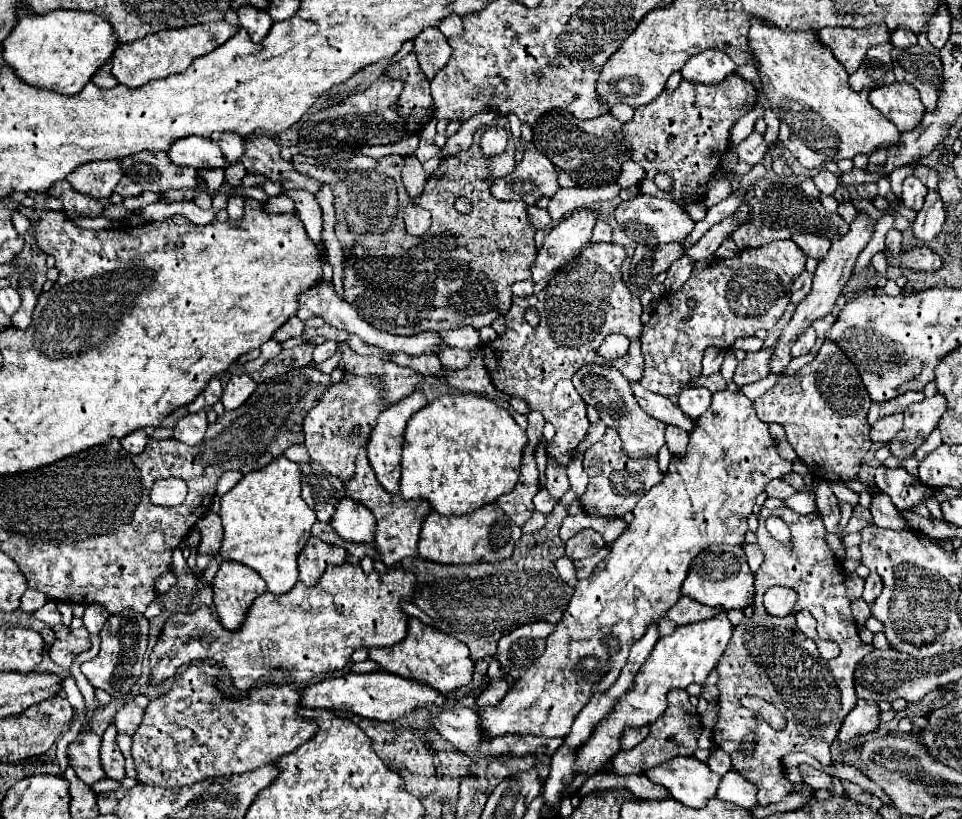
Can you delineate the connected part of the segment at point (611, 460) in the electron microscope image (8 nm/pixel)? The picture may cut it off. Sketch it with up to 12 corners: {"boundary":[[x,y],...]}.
{"boundary":[[615,429],[585,451],[583,511],[623,517],[663,479]]}

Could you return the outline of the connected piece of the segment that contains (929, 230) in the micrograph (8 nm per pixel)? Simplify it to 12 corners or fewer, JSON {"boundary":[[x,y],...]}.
{"boundary":[[929,191],[913,223],[917,241],[929,243],[945,223],[943,203]]}

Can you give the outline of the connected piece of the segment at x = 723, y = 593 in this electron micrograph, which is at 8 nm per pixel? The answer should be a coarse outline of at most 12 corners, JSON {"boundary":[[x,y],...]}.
{"boundary":[[713,545],[693,559],[683,595],[709,607],[753,605],[741,547]]}

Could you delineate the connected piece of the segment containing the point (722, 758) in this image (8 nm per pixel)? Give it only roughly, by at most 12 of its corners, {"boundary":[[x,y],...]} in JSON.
{"boundary":[[713,749],[707,761],[713,773],[725,775],[731,769],[731,755]]}

